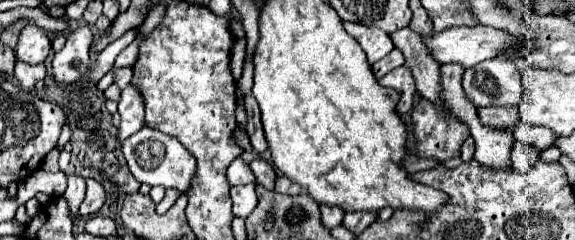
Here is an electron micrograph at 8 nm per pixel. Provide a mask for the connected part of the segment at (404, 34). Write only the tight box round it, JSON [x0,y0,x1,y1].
[390,27,446,109]

